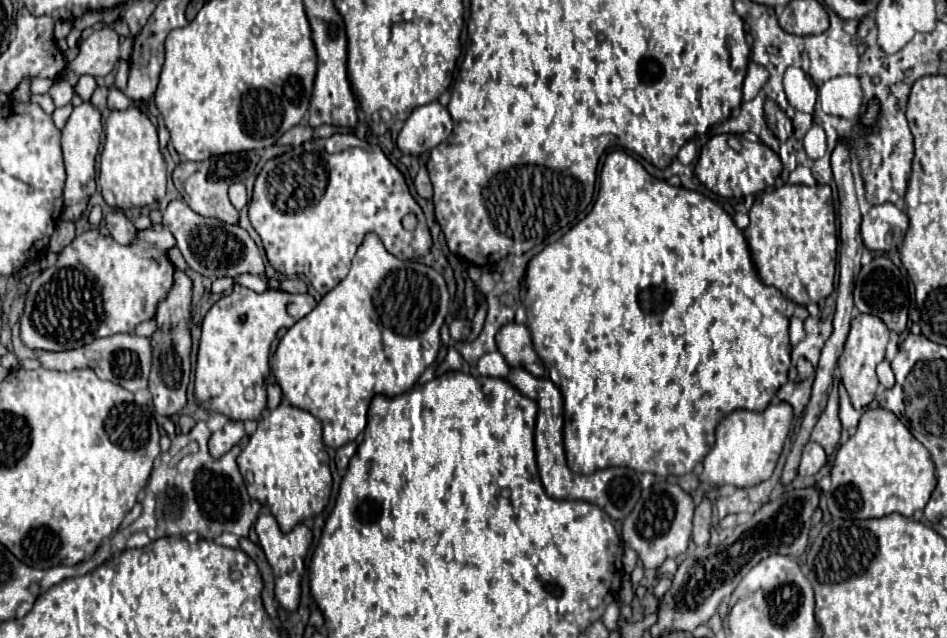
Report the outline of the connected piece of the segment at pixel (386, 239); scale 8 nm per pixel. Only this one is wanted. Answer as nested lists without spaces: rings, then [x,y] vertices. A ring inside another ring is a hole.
[[[335,133],[335,135],[331,135],[329,139],[305,141],[305,143],[297,145],[297,147],[293,147],[291,151],[269,159],[269,161],[265,163],[265,167],[261,169],[261,173],[257,175],[257,179],[255,179],[253,197],[251,197],[251,201],[249,201],[249,219],[251,219],[253,227],[255,227],[255,231],[259,233],[261,241],[263,241],[263,249],[265,249],[265,253],[267,253],[267,259],[269,259],[269,263],[275,267],[275,271],[277,271],[277,273],[283,273],[283,275],[287,275],[287,277],[299,277],[299,279],[305,277],[321,295],[329,293],[329,291],[347,275],[349,265],[351,265],[351,259],[353,259],[357,247],[363,243],[363,239],[365,239],[367,233],[375,233],[375,235],[383,241],[385,249],[387,249],[391,255],[399,257],[399,259],[423,257],[423,255],[427,255],[429,249],[431,249],[431,233],[429,233],[425,215],[423,215],[421,207],[417,205],[417,201],[411,197],[403,173],[385,157],[385,153],[381,151],[379,145],[371,145],[371,143],[359,139],[359,137],[353,135],[353,133]],[[407,213],[415,213],[417,219],[419,219],[419,223],[417,223],[417,227],[415,227],[413,231],[407,231],[407,229],[403,229],[403,225],[401,225],[401,219],[403,219]]]

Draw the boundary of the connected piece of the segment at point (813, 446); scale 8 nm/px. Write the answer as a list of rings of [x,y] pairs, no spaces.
[[[809,441],[805,447],[803,447],[803,453],[801,453],[801,463],[799,463],[799,477],[809,477],[809,475],[815,475],[823,465],[825,465],[827,457],[825,457],[825,451],[819,443],[813,443]]]

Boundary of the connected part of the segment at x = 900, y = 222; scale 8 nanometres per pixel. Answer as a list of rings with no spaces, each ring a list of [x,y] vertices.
[[[893,203],[875,205],[863,215],[861,237],[871,251],[891,251],[903,243],[909,219]]]

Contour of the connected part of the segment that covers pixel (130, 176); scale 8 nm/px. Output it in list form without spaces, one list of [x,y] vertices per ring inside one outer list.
[[[129,107],[125,111],[111,111],[107,119],[107,139],[99,165],[99,187],[105,203],[113,209],[129,211],[135,207],[153,205],[165,197],[165,159],[159,151],[157,129],[147,115]]]

